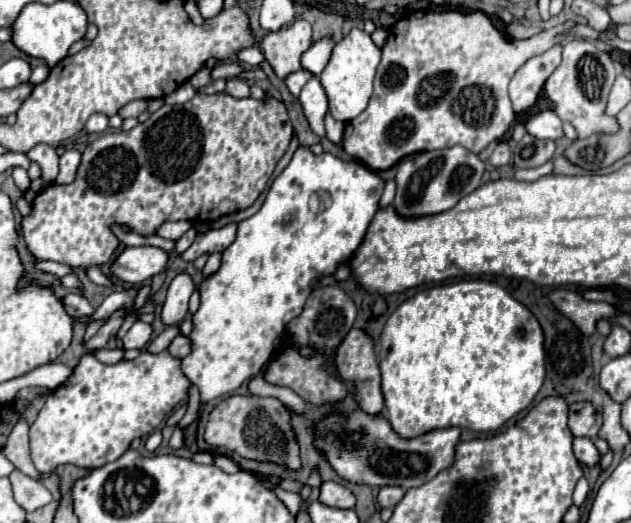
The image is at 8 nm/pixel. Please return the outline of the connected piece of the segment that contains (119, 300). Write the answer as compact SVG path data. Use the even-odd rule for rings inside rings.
M125 288L121 292L113 292L103 300L103 304L97 308L97 312L93 316L85 316L81 320L103 320L103 318L109 318L117 310L131 308L135 304L135 296L137 296L137 288Z

